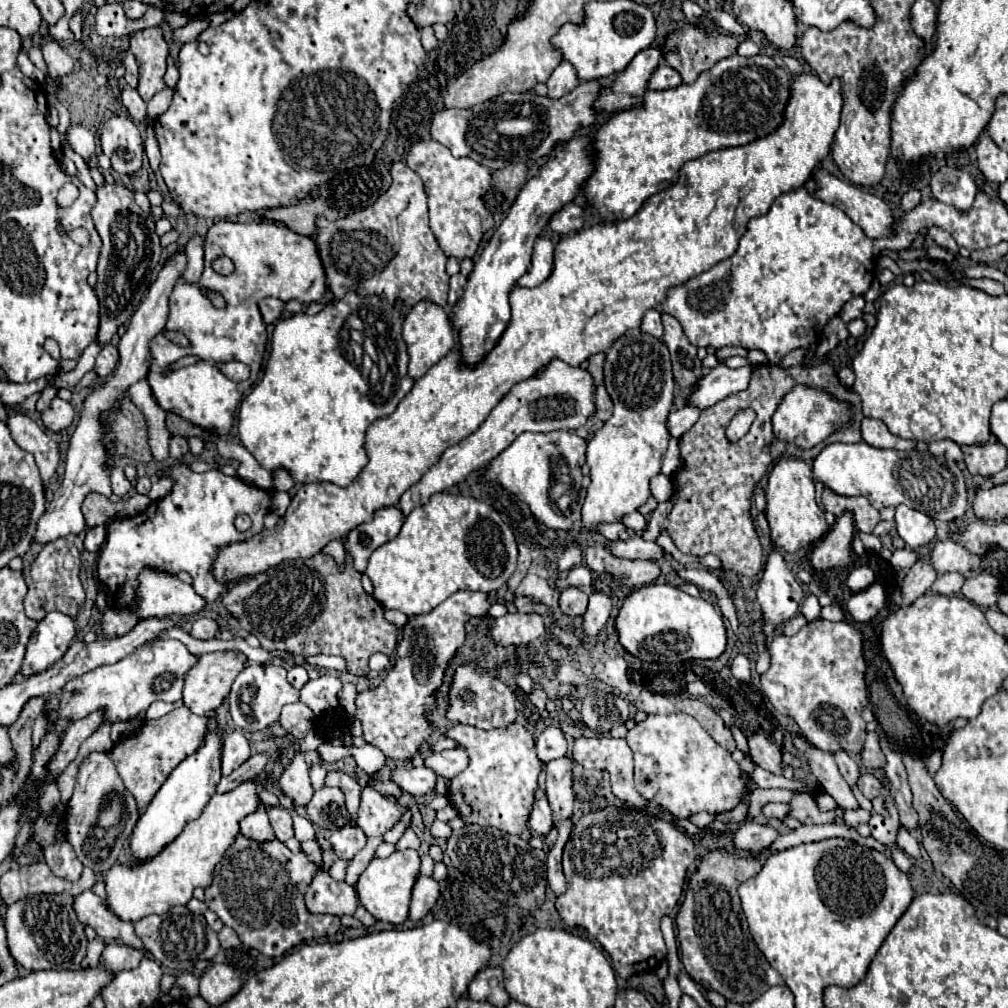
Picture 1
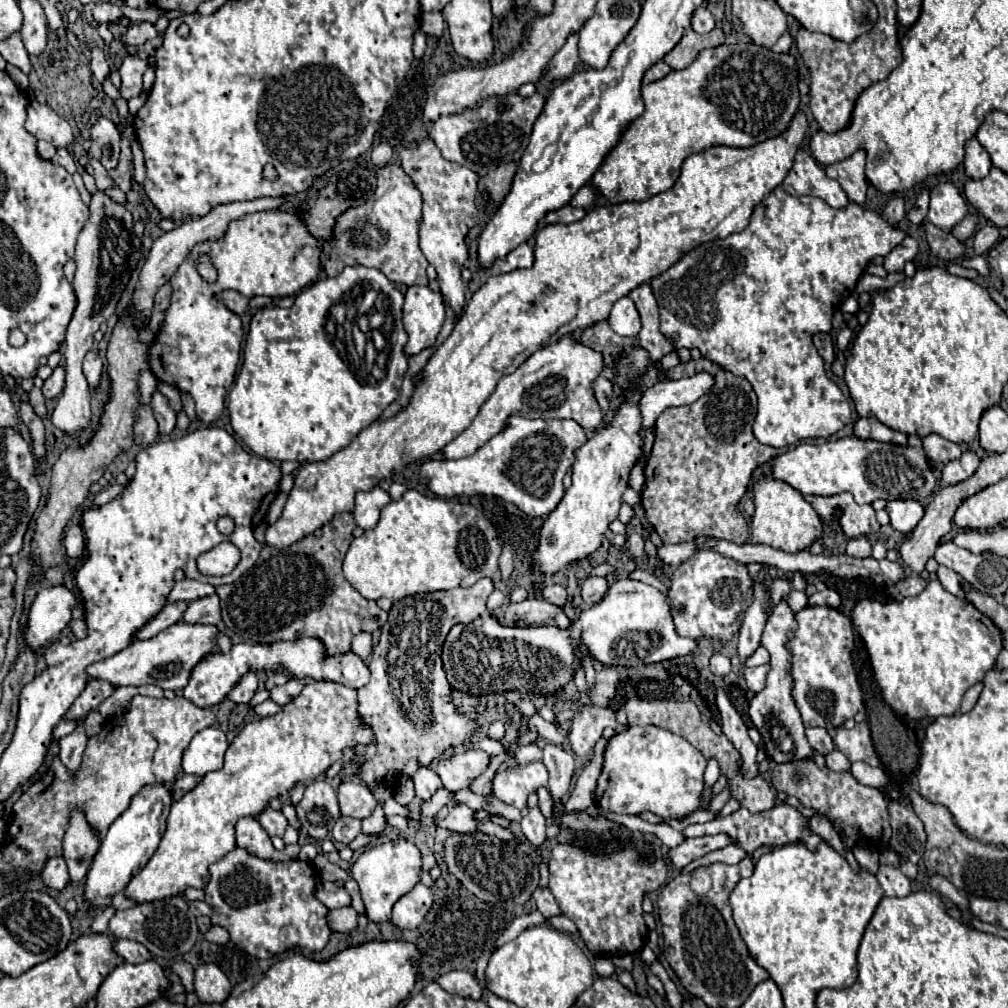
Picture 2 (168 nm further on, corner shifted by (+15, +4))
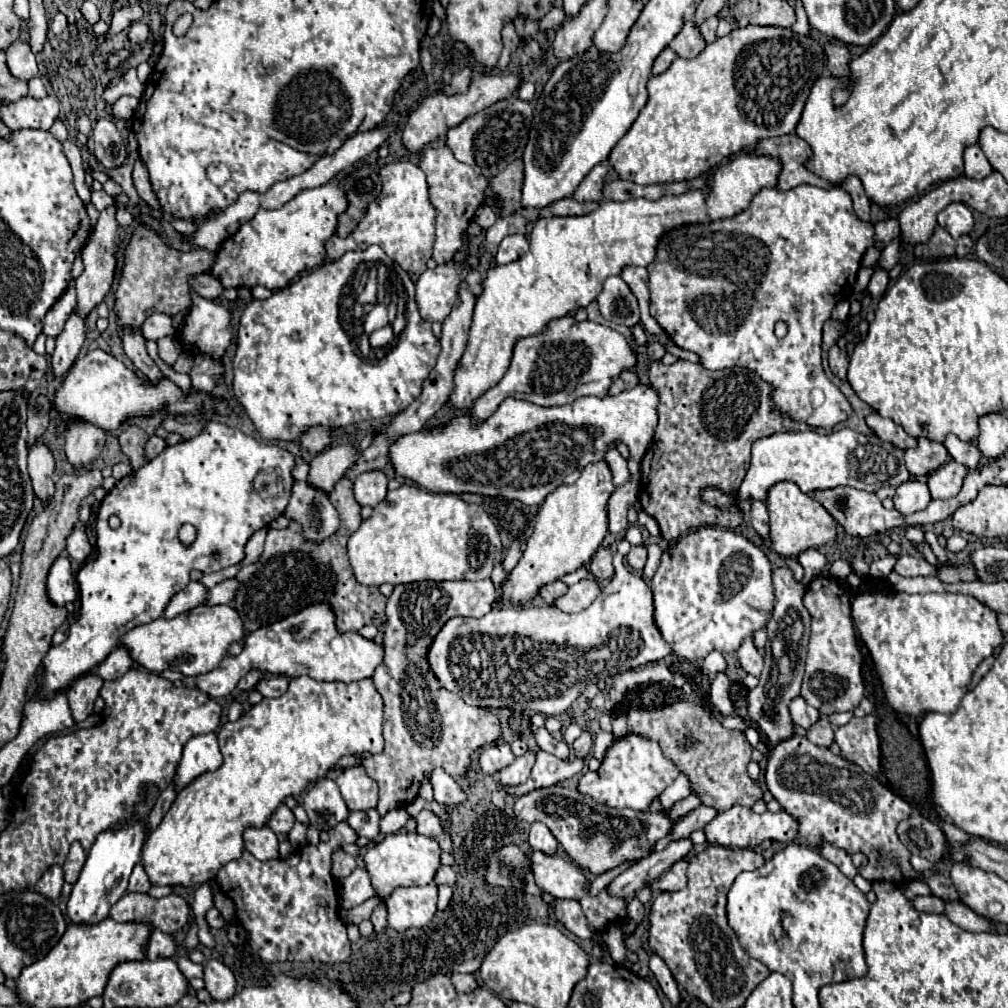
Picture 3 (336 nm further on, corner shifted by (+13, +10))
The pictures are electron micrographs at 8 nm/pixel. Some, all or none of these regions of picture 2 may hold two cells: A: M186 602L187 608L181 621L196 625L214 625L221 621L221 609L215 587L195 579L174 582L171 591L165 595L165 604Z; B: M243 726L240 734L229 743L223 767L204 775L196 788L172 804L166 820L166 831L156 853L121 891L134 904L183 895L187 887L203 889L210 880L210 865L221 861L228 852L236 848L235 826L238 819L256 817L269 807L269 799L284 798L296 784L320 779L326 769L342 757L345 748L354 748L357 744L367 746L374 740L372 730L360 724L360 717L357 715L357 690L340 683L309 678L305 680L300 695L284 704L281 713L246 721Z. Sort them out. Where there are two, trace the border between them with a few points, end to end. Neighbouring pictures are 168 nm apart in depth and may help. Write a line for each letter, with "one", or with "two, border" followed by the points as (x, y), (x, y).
A: two, border (214, 594), (195, 598), (187, 604)
B: one

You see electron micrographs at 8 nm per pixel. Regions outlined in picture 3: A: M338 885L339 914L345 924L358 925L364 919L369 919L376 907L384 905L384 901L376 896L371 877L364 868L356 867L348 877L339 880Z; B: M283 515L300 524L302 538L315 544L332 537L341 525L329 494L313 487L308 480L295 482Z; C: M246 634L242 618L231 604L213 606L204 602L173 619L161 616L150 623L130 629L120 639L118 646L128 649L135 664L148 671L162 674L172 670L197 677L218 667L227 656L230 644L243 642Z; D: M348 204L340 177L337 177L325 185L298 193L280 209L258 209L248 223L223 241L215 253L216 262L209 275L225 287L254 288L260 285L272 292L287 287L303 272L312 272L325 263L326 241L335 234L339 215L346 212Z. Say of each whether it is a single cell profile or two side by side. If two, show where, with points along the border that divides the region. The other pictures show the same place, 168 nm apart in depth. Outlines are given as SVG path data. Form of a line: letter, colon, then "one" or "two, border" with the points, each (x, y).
A: two, border (375, 896), (364, 900), (356, 906), (340, 908)
B: one
C: one
D: one

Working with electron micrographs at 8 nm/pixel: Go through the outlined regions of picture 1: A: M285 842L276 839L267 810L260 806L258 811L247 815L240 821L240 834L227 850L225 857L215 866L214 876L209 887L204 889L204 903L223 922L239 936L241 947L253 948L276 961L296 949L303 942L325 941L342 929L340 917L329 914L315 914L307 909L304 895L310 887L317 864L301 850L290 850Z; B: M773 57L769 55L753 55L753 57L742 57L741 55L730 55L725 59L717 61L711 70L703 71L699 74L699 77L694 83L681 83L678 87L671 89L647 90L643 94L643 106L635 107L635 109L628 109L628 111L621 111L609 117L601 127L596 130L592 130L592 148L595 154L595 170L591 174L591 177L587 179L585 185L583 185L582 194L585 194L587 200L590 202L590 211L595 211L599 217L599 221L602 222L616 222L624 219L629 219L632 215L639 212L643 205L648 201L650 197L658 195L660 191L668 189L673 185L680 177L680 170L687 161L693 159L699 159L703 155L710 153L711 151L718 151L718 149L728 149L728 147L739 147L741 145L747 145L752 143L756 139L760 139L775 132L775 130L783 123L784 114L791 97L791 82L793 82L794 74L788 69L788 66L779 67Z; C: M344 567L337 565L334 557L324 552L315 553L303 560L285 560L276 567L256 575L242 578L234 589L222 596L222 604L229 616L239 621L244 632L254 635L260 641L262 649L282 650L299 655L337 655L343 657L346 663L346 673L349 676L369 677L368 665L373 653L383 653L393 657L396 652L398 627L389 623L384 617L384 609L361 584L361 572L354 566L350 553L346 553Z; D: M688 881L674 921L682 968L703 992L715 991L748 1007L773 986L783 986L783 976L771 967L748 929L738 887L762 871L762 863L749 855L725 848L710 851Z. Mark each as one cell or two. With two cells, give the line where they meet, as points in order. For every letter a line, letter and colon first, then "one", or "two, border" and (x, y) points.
A: two, border (240, 834), (242, 833), (248, 838), (259, 842), (275, 838)
B: one
C: one
D: one

